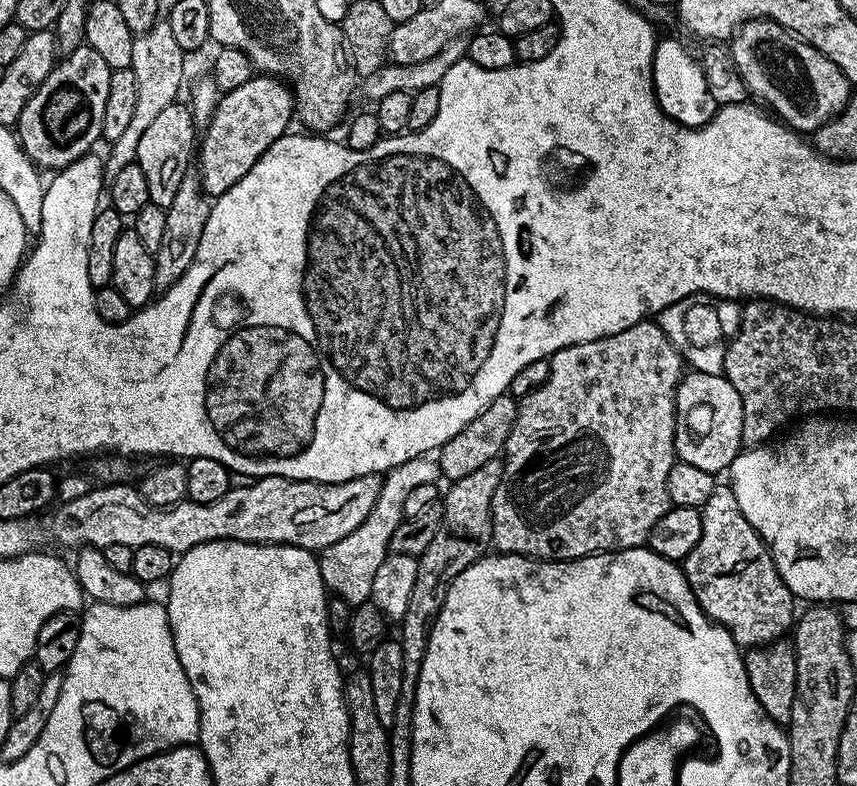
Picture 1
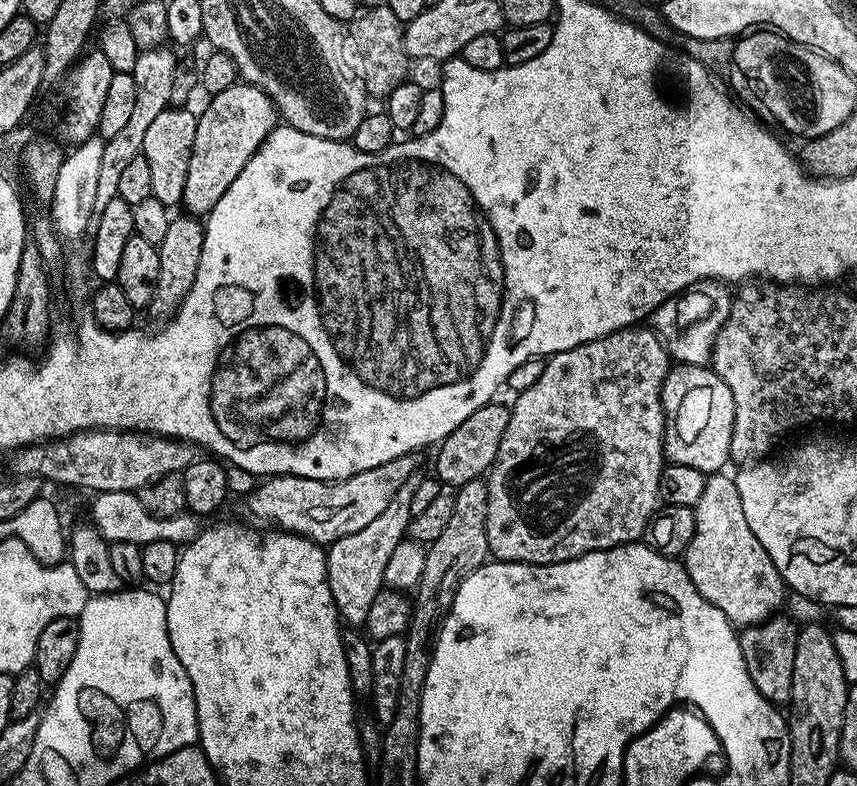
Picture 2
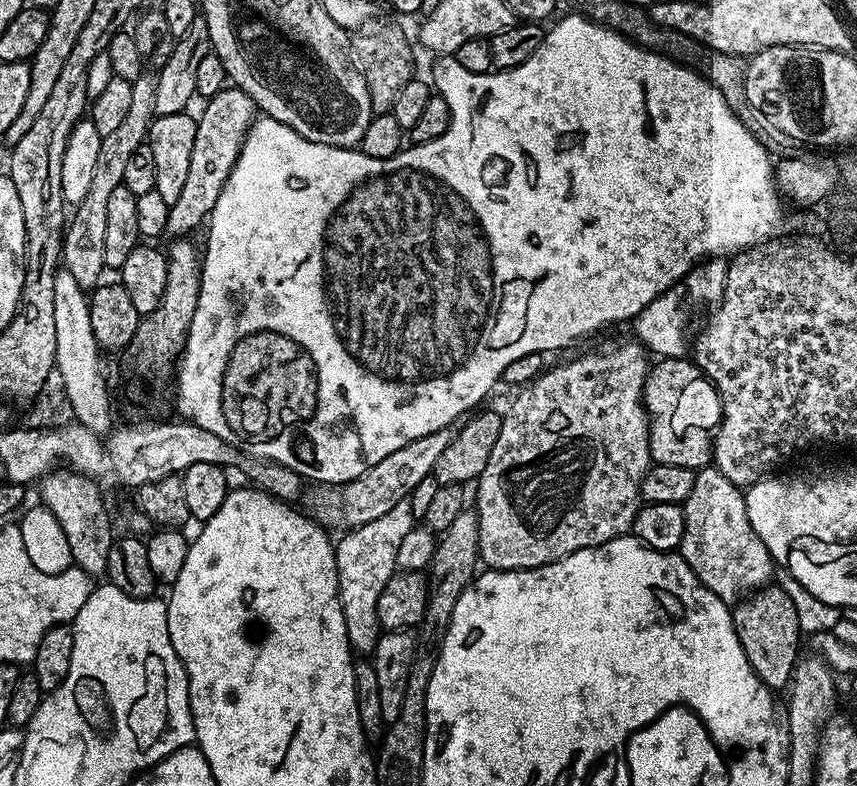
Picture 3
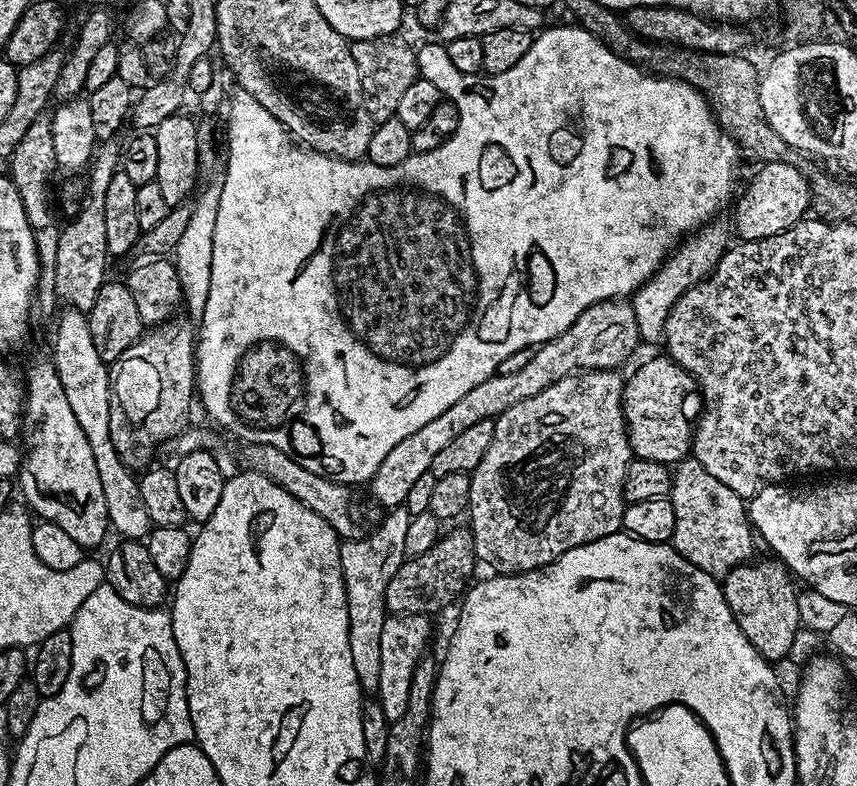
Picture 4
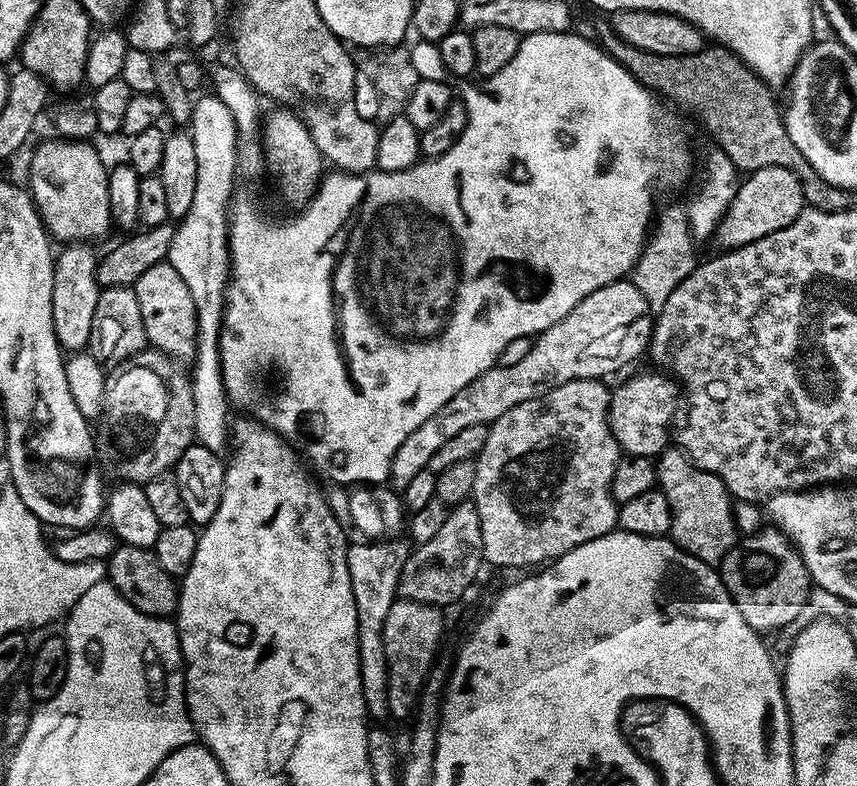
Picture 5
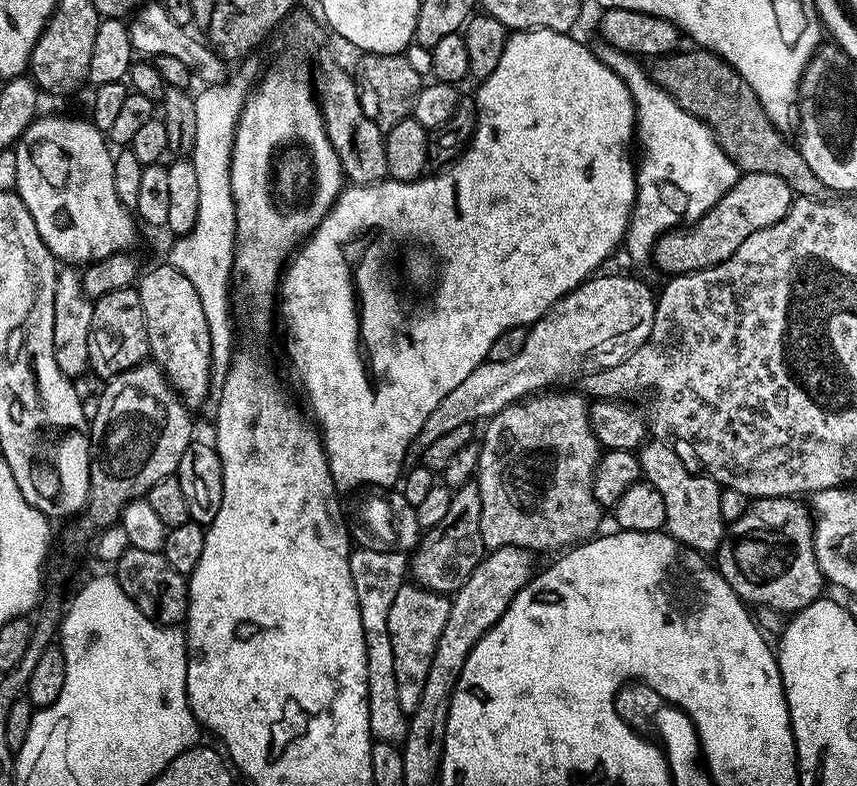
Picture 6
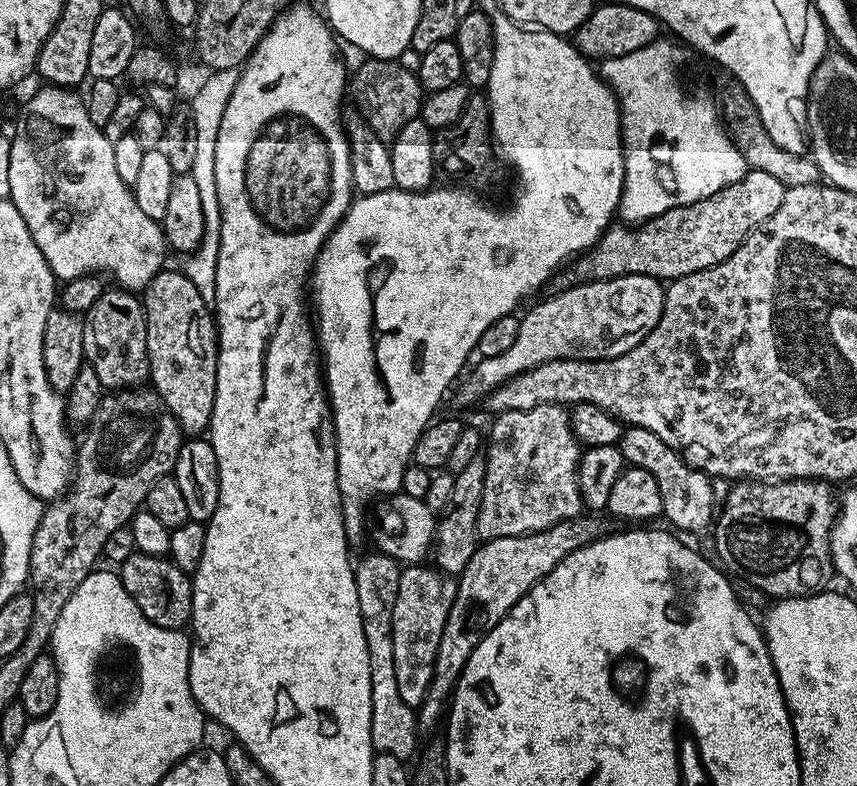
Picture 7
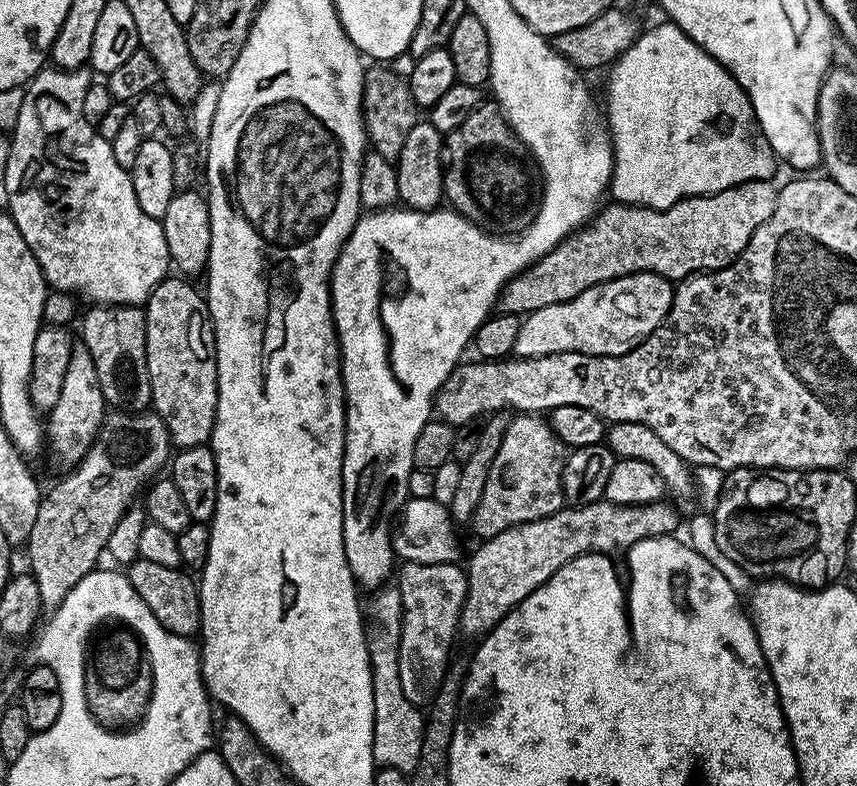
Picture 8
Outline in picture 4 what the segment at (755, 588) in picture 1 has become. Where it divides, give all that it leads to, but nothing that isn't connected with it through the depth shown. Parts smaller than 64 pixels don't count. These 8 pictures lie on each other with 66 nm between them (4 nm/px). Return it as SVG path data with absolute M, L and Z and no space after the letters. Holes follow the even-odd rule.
M685 458L672 468L670 499L674 506L674 534L670 543L686 562L706 570L706 574L723 578L753 555L754 529L748 519L745 497L718 482L702 462Z

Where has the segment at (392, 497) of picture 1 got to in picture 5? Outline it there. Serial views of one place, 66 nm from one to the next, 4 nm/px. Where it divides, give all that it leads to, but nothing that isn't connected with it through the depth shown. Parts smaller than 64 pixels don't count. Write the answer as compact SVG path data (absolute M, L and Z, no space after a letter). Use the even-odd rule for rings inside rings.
M384 539L388 540L382 541L381 544L371 542L366 546L354 545L348 550L350 586L354 590L354 606L358 616L358 658L364 710L376 722L383 721L388 716L388 675L386 650L382 646L382 630L386 626L386 614L390 614L390 606L398 598L402 566L406 566L406 558L410 551L407 539Z

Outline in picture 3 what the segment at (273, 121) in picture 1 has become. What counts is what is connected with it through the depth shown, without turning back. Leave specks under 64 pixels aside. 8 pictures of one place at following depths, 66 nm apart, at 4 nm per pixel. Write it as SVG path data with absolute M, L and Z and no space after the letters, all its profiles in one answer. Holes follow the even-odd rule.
M226 86L216 96L207 97L205 106L198 112L196 133L194 134L194 154L190 154L190 171L186 183L178 197L168 209L166 230L168 238L188 238L196 227L203 225L211 216L218 202L218 194L222 194L222 186L226 186L226 178L230 178L230 170L234 170L234 162L238 158L240 148L248 133L248 127L257 119L258 109L252 99L235 86Z

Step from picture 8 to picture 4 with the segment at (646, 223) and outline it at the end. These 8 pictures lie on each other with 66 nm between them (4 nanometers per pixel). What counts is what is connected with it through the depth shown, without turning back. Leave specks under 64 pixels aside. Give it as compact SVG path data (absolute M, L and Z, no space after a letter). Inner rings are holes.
M770 162L757 167L756 177L736 204L736 232L741 241L761 240L790 230L809 215L812 195L802 173L786 162Z

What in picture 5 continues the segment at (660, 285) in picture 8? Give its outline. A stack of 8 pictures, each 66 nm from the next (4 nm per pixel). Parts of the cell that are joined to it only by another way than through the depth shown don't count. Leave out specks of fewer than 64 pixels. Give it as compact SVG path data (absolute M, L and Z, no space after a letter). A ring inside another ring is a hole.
M631 279L615 280L613 284L586 294L574 310L533 339L526 358L514 366L486 370L474 378L470 386L462 386L462 390L458 390L442 410L430 414L430 418L426 418L426 422L422 422L422 426L402 442L402 446L398 446L392 459L391 487L403 490L414 479L414 474L428 467L430 458L434 458L434 450L449 438L454 438L454 434L466 430L466 426L490 426L502 418L506 410L522 402L530 402L530 398L538 398L571 380L608 378L611 372L626 367L640 355L643 357L652 338L653 323L653 313Z

